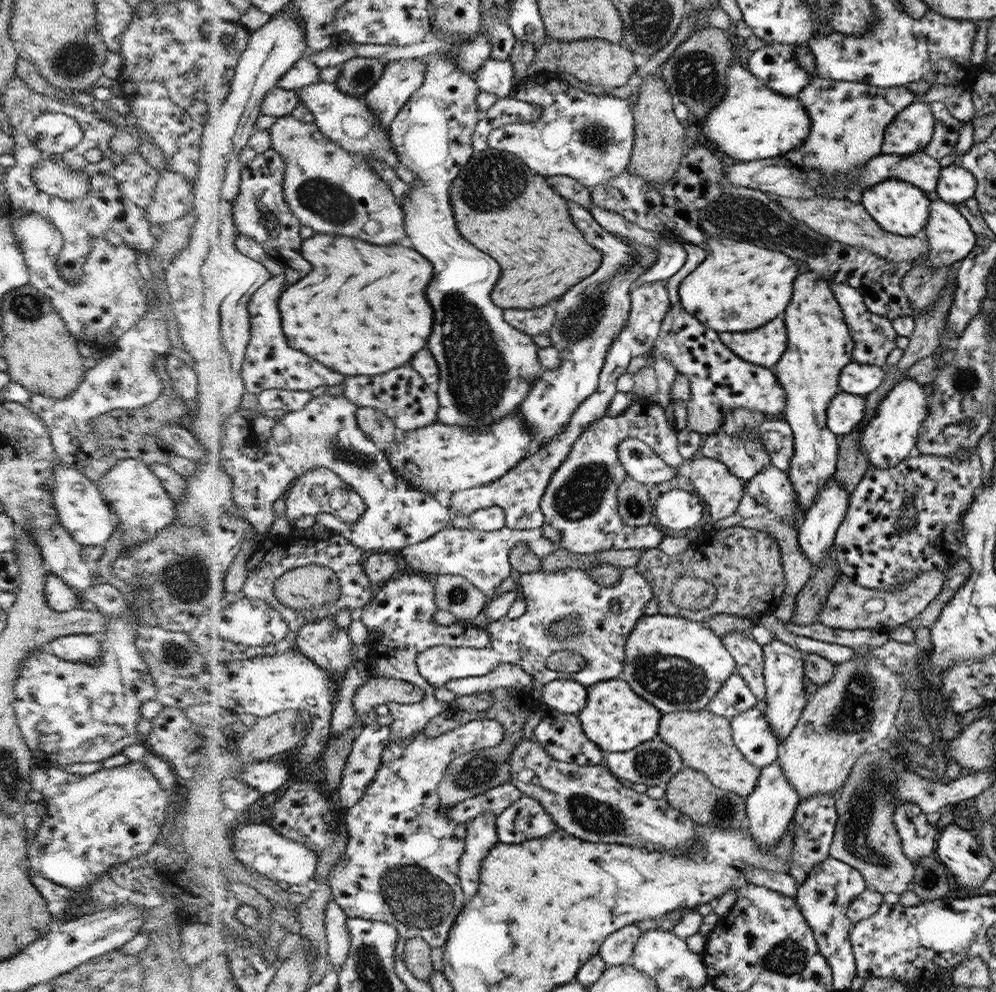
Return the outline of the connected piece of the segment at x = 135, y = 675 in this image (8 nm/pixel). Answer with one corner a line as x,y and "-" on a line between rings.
126,601
126,605
128,618
108,618
106,634
100,638
102,658
96,665
62,660
47,647
32,651
20,663
12,708
39,767
100,762
138,742
140,706
155,699
158,687
136,648
141,622
135,604

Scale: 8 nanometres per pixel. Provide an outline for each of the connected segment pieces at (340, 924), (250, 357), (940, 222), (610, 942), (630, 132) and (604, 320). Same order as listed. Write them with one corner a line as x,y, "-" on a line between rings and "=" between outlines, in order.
332,900
330,910
328,910
328,950
330,950
331,964
334,964
338,972
342,972
342,967
346,959
350,957
350,949
353,945
348,920
348,914
344,911
343,906
336,900
=
276,275
271,278
253,297
250,302
250,313
253,316
253,342
247,351
247,360
243,367
243,378
247,392
252,400
256,394
281,388
286,390
312,391
320,386
336,386
347,380
346,374
338,374
336,370
324,366
316,358
308,356
306,352
300,352
290,346
282,326
282,314
280,314
280,298
284,290
288,288
288,276
=
940,199
931,202
929,222
924,228
929,238
929,254
923,261
932,267
944,267
946,265
960,264
964,257
968,257
977,248
977,234
970,226
969,219
957,209
956,206
=
637,925
626,926
606,938
599,950
600,958
604,960
606,966
630,963
633,958
633,950
641,938
640,929
=
528,79
528,84
516,85
512,97
542,108
542,114
530,123
504,124
491,130
488,147
518,155
530,170
543,177
570,176
590,190
629,168
636,141
636,117
631,100
588,94
568,84
562,84
560,92
548,90
532,79
=
574,208
574,222
578,222
578,226
586,230
586,238
594,242
594,248
601,254
602,270
582,280
578,286
574,286
574,290
568,290
552,306
557,317
546,336
560,354
559,366
553,370
544,369
539,378
533,380
534,385
519,408
520,415
525,418
535,437
531,452
543,448
552,437
561,434
561,430
570,424
578,405
597,392
607,358
606,352
629,322
631,290
637,285
636,280
650,266
654,266
659,256
659,251
648,245
624,241
622,237
610,233
584,208

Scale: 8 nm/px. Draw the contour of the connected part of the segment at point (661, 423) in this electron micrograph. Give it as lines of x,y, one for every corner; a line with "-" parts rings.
641,397
639,400
636,400
632,406
628,406
621,415
615,417
604,416
604,418
600,418
600,420
596,420
593,424
590,424
589,430
586,430
586,433
583,433
581,437
577,439
577,442
574,442
573,450
569,453
569,456
566,457
566,460
561,464
561,466
556,470
554,474
552,474
552,478
550,478
550,482
546,487
546,492
544,492
541,500
540,500
540,510
542,514
545,516
545,523
550,525
552,528
555,528
560,532
563,537
562,548
564,550
568,550
568,552
574,554
592,554
600,551
607,550
620,550
620,549
636,549
636,550
648,550
658,548
658,544
664,540
664,536
668,534
664,533
662,530
658,529
655,525
647,524
644,526
630,526
628,523
625,523
621,519
620,511
618,510
618,485
622,484
627,477
627,471
625,467
621,463
620,454
618,454
618,450
620,449
620,445
623,441
626,441
626,438
634,438
644,442
650,449
654,451
656,456
659,456
667,462
668,466
672,468
676,468
678,470
683,469
684,473
685,468
682,467
684,464
684,460
682,460
682,456
678,454
678,438
676,438
676,434
674,434
674,430
668,426
668,420
666,420
666,414
664,414
664,410
662,410
662,406
658,406
658,404
654,404
654,402
650,402
649,399
645,397

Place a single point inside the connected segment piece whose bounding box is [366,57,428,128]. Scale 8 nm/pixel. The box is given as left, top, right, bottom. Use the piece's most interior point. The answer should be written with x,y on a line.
403,78

